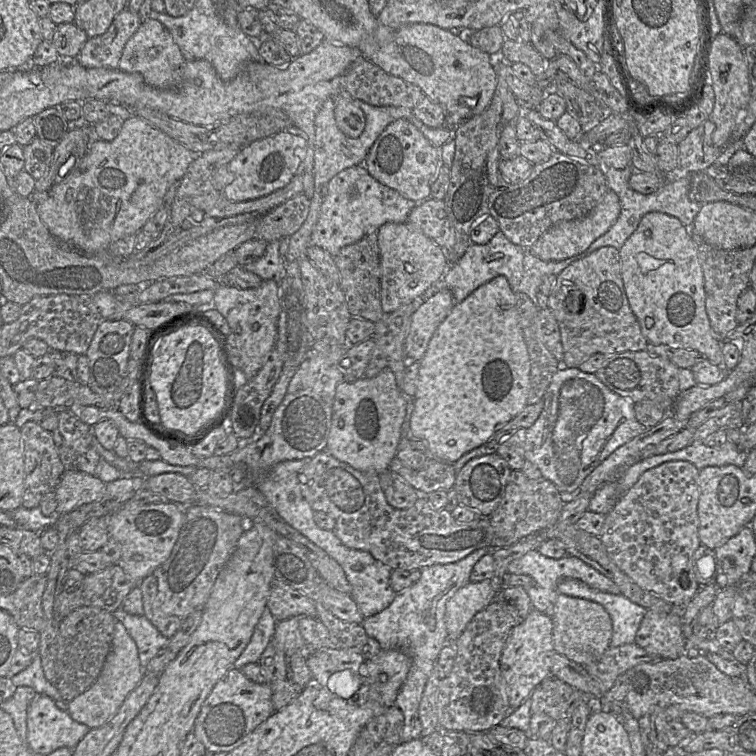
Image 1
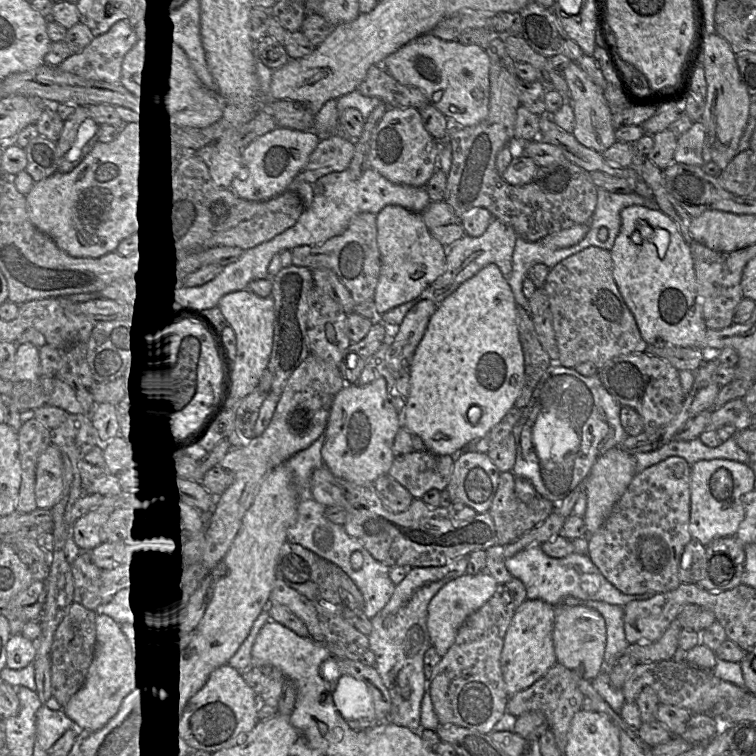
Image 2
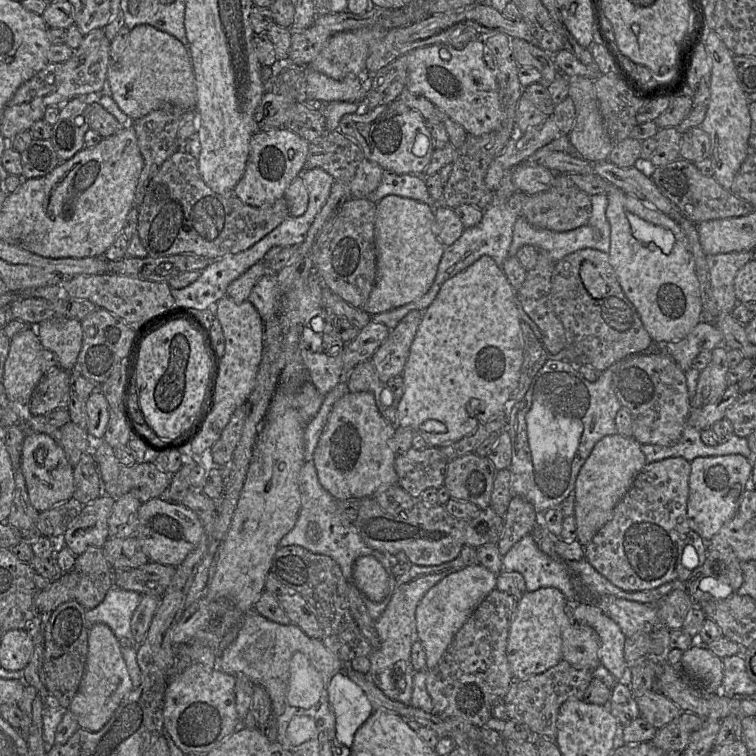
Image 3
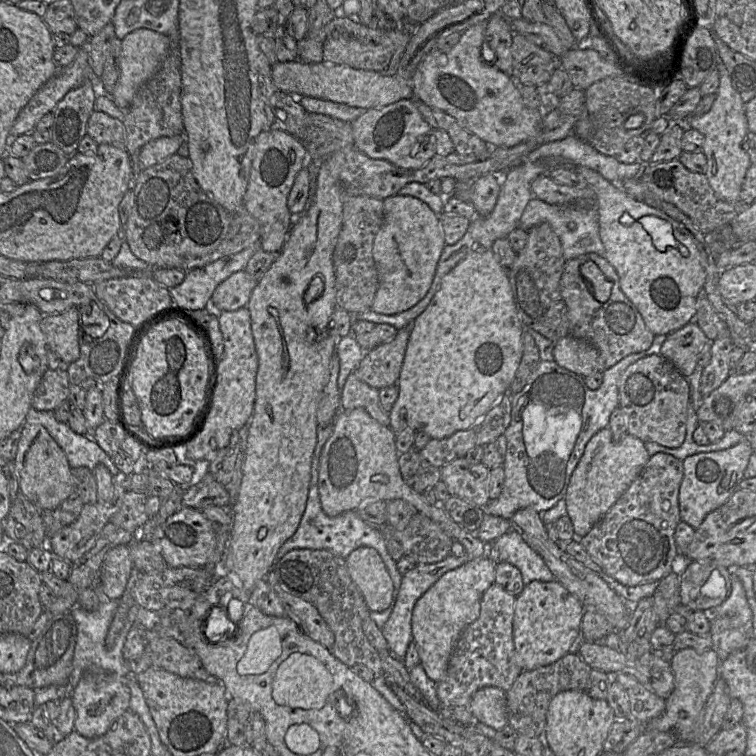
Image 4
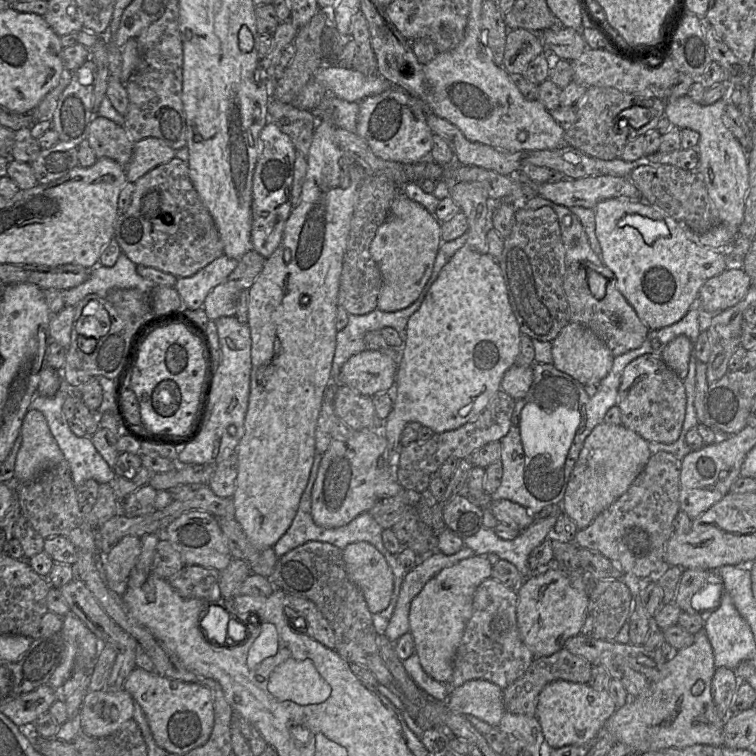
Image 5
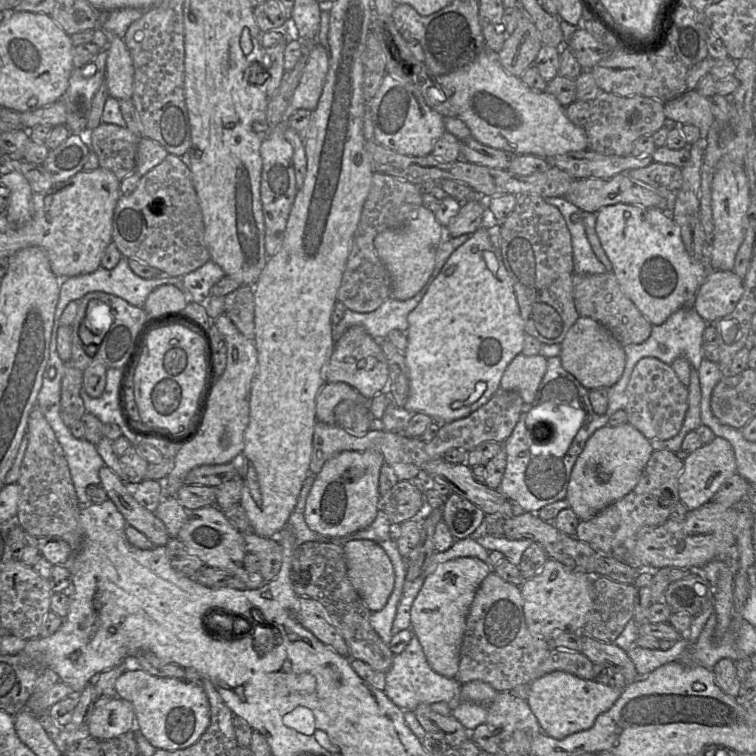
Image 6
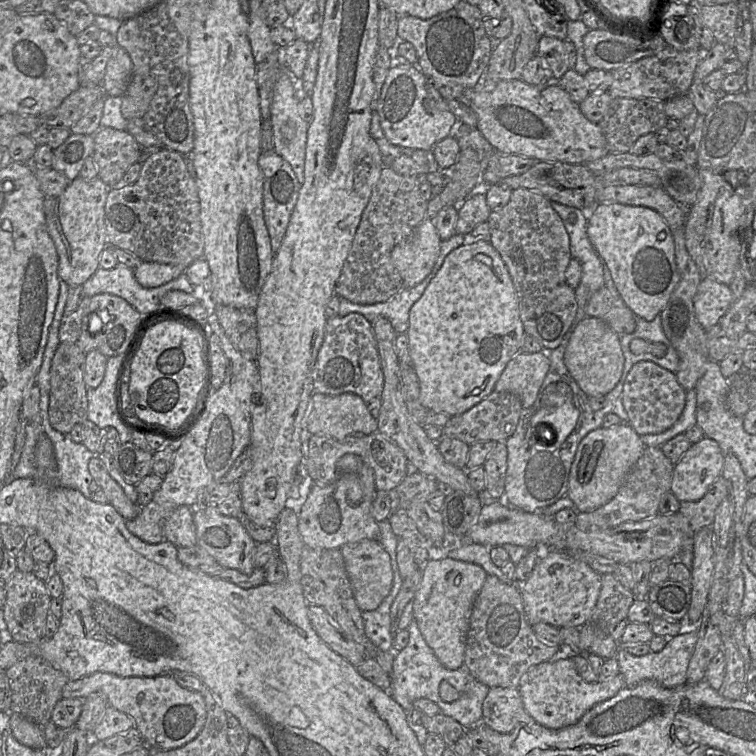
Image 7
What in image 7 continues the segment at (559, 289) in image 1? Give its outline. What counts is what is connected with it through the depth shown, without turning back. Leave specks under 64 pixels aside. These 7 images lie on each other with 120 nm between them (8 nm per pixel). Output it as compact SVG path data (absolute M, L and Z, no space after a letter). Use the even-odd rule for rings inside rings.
M606 286L594 292L585 307L586 316L597 317L606 322L618 335L630 334L636 328L636 315L618 295L613 295Z

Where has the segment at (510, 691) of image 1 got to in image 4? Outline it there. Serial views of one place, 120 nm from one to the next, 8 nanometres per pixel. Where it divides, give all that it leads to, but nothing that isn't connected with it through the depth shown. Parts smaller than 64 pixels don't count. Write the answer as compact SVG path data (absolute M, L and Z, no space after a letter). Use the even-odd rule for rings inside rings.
M532 581L517 596L513 619L513 639L517 663L524 670L550 665L575 651L581 638L584 605L559 581Z

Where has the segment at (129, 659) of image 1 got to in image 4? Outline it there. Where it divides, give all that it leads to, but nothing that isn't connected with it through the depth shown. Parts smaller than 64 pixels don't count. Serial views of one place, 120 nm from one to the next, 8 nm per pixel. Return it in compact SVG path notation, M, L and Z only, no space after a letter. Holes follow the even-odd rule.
M90 667L74 688L71 698L76 709L74 730L87 737L98 737L105 734L116 719L129 709L131 691L124 677Z

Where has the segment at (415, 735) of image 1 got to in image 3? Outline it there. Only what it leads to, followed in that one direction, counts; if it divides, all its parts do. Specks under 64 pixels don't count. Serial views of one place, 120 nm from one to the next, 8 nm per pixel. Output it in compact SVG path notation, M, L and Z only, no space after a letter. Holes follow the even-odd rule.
M457 556L452 561L437 566L420 566L413 564L407 573L397 578L394 595L380 618L375 622L375 628L380 636L381 646L379 649L374 649L374 651L369 655L371 668L368 673L369 678L374 682L374 684L391 700L405 705L411 704L413 677L416 673L411 663L411 650L413 644L419 641L416 624L416 608L419 602L425 596L425 594L439 581L452 573L462 570L465 567L466 565L462 558ZM398 677L402 677L402 679L405 680L406 685L403 690L400 690L397 687Z

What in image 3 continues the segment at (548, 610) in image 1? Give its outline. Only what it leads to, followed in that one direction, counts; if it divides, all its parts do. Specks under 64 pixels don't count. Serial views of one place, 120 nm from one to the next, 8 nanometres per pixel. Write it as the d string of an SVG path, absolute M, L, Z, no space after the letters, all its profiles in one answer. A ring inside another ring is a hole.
M531 535L524 536L510 548L502 557L502 566L504 571L516 571L524 577L527 592L552 587L561 591L568 601L590 600L609 595L636 601L641 604L656 604L671 591L679 588L686 589L685 583L676 579L651 590L624 591L601 575L585 558L578 561L565 561L546 555L539 549ZM580 583L587 595L579 589Z

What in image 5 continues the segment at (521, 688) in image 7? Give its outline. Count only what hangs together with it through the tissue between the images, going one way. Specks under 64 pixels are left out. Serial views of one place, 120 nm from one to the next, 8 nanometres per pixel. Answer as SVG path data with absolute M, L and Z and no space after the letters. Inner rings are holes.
M557 680L547 684L538 699L536 718L548 749L567 745L587 746L601 731L617 707L608 691L594 690L588 683Z

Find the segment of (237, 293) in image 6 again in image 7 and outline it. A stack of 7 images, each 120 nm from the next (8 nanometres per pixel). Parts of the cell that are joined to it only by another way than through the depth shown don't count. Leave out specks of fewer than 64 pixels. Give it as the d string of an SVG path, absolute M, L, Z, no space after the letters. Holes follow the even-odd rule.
M216 305L215 314L234 347L248 359L256 360L259 338L255 310Z

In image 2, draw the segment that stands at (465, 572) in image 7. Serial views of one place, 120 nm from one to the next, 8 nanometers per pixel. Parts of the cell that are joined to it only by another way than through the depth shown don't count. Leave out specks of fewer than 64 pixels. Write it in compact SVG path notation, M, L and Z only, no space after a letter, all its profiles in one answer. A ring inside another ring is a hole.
M488 572L477 575L464 575L445 584L431 599L428 605L427 628L431 645L443 657L453 644L459 628L466 618L482 607L495 593L497 581Z

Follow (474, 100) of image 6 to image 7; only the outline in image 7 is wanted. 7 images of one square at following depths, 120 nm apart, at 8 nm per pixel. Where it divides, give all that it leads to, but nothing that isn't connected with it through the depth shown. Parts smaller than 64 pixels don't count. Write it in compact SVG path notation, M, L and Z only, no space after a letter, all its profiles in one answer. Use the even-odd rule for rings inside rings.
M484 75L479 80L477 85L470 91L466 92L461 98L466 98L467 104L474 111L477 116L477 129L485 137L485 139L491 144L496 152L503 154L513 154L523 157L533 158L538 161L546 162L566 162L571 164L581 164L588 163L590 161L597 160L604 157L609 153L606 138L598 125L598 123L591 122L588 120L579 108L579 104L574 102L569 94L557 83L557 81L552 81L543 85L530 85L524 82L522 79L515 80L505 80L498 83L485 82Z

